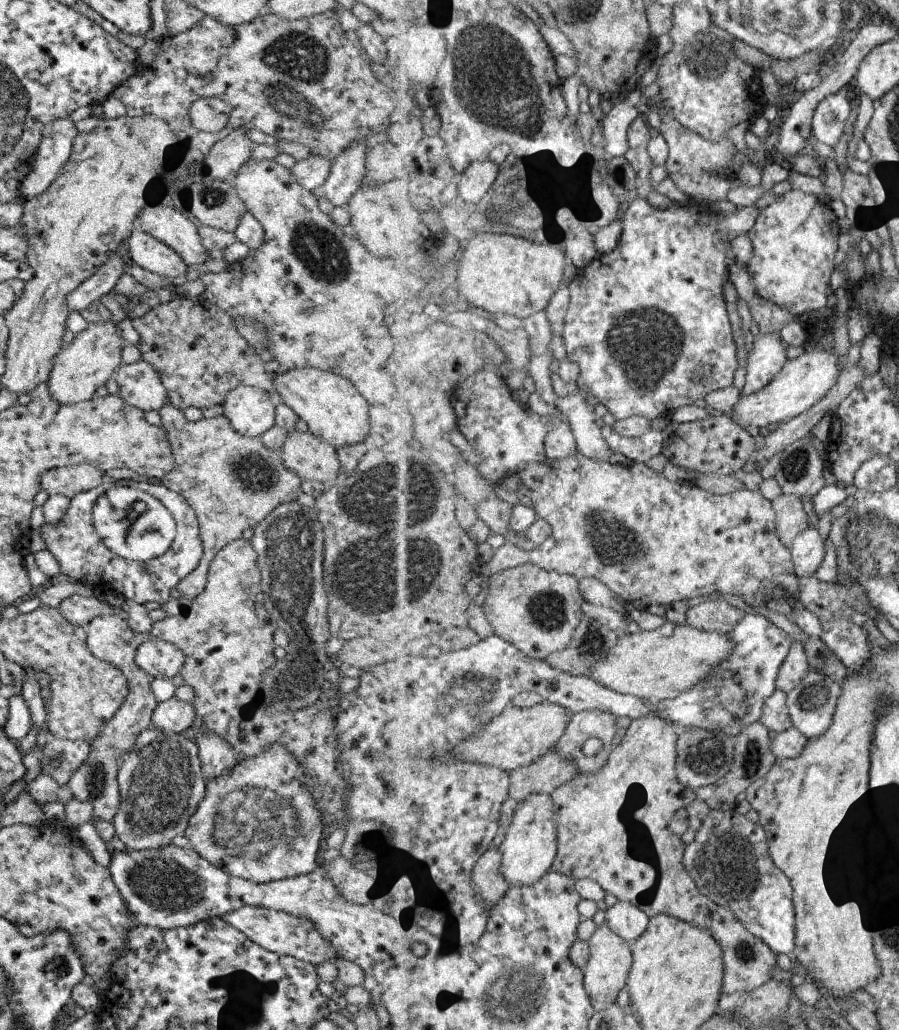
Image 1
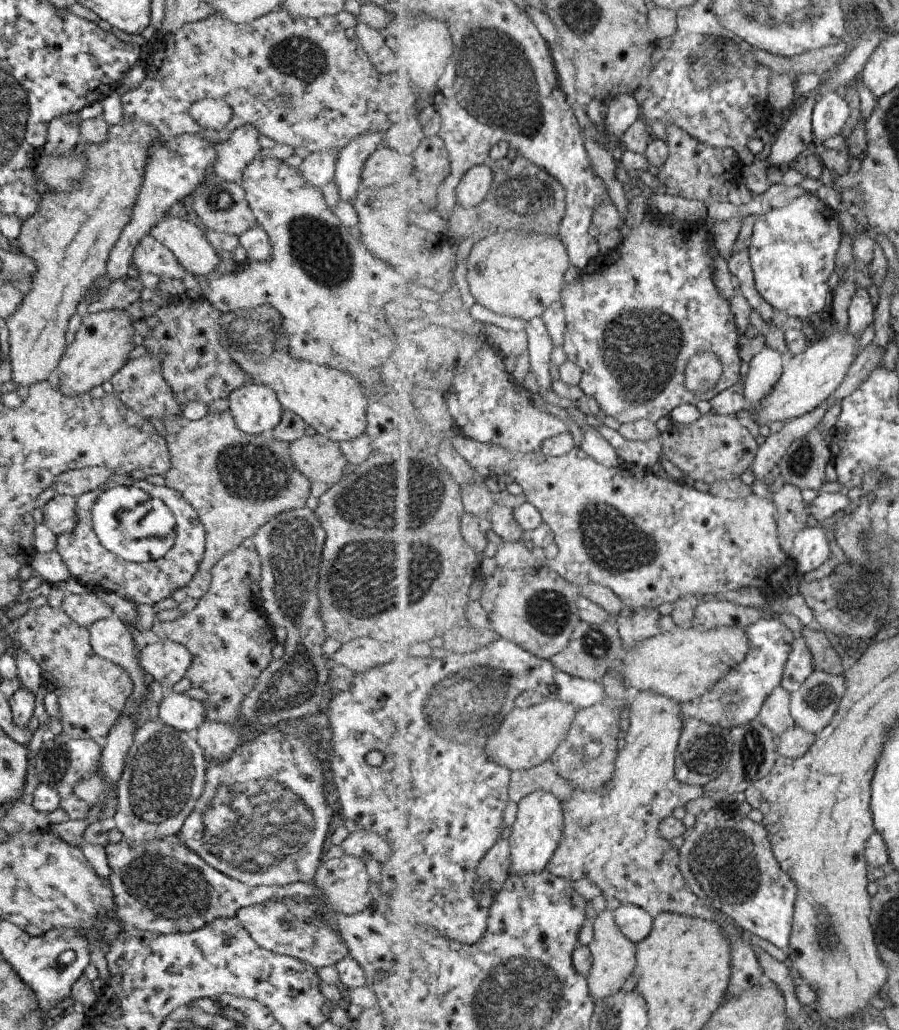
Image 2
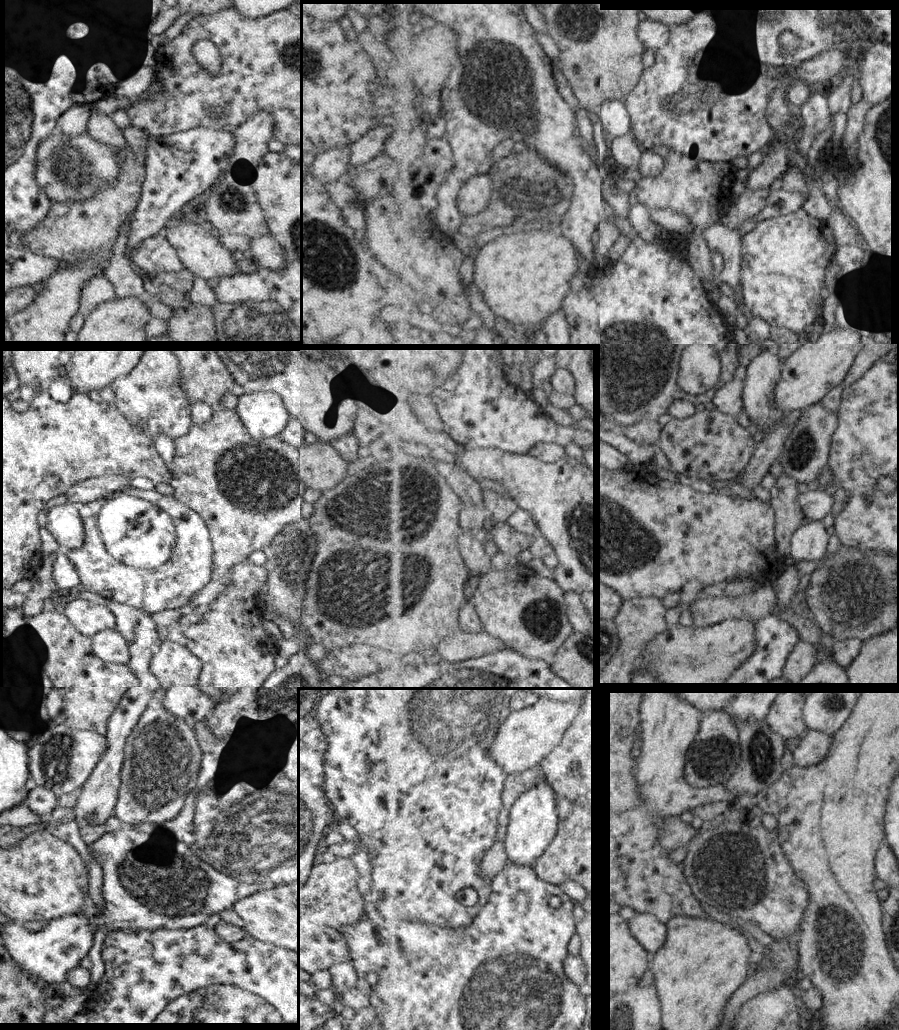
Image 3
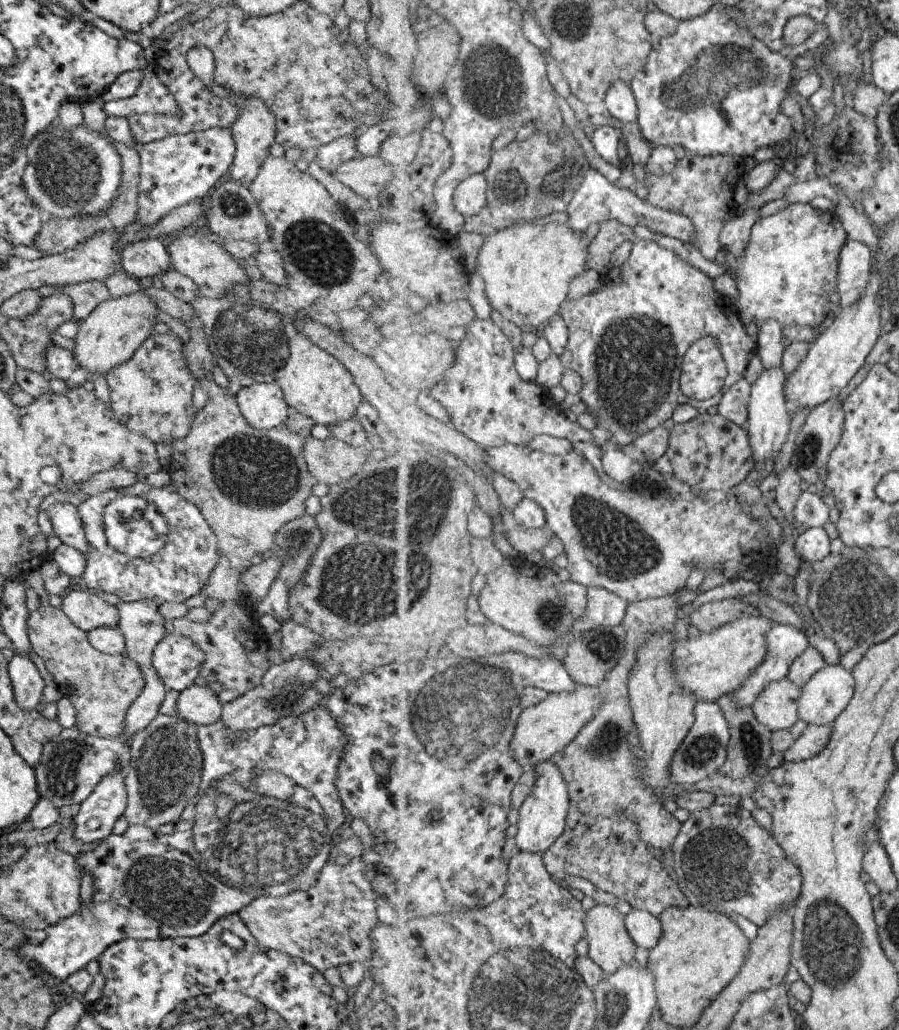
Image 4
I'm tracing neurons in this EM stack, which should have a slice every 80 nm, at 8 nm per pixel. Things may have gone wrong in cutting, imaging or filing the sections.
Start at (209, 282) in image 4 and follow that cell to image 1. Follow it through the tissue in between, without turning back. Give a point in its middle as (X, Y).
(170, 227)

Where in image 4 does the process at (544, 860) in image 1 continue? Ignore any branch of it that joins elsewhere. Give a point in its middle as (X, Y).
(543, 819)

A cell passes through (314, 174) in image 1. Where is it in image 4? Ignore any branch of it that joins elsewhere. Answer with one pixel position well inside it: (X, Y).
(330, 156)

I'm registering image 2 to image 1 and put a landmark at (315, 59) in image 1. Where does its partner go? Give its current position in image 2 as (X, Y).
(315, 59)

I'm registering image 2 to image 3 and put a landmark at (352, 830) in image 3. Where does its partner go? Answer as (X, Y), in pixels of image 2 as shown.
(361, 827)

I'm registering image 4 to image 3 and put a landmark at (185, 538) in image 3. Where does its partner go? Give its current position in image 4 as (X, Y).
(182, 531)

